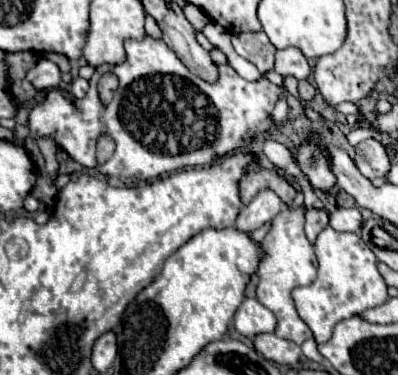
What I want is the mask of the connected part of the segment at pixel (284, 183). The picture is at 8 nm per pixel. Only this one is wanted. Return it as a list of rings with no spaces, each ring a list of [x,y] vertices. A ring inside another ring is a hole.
[[[255,168],[255,170],[249,170],[245,174],[245,178],[241,178],[239,182],[239,198],[241,198],[241,204],[247,206],[257,192],[261,190],[273,190],[283,204],[291,204],[295,194],[297,194],[297,188],[281,174],[273,172],[273,170],[267,170],[267,168]]]

